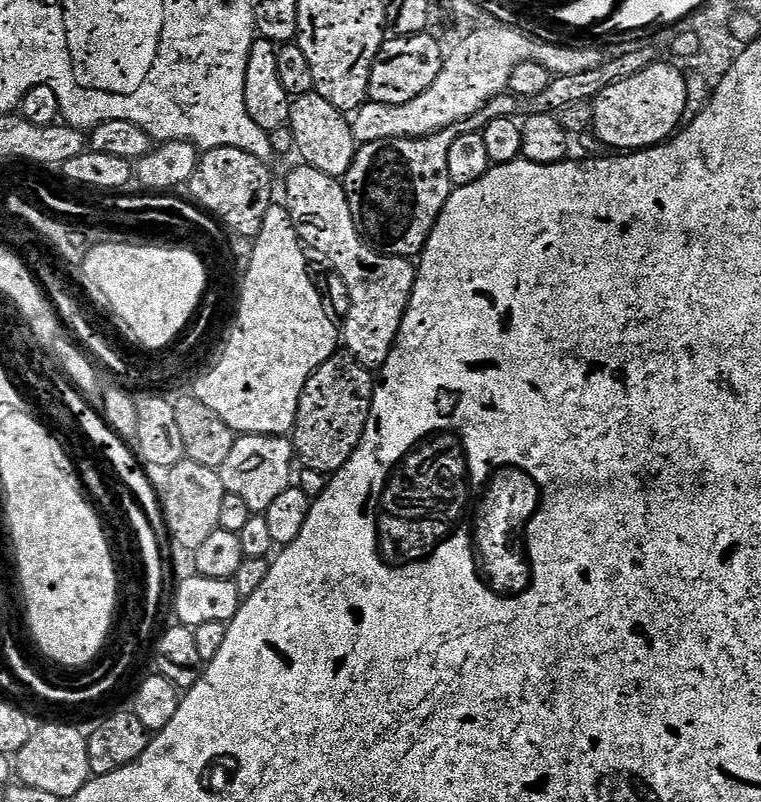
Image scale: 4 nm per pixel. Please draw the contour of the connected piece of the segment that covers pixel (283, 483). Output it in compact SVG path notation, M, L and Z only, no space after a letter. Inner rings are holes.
M240 434L234 442L234 450L230 450L226 462L222 462L218 471L227 495L242 498L252 513L263 514L268 511L270 502L274 502L274 498L278 498L278 494L282 494L293 483L292 464L294 449L291 439Z

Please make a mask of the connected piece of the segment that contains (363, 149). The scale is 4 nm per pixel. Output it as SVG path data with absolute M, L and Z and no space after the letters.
M463 123L455 124L451 128L442 129L436 135L430 135L422 138L401 138L399 140L386 140L370 142L369 144L361 144L356 149L356 157L350 166L347 176L343 177L342 183L346 190L346 198L350 202L350 214L354 218L354 226L362 229L362 235L371 244L377 252L384 253L388 256L403 256L405 258L419 257L420 253L424 251L426 242L430 238L430 234L436 225L436 219L442 214L442 210L446 206L446 202L450 198L452 189L454 187L452 179L450 178L449 170L449 152L450 142L454 142L454 138L458 138L466 130Z

